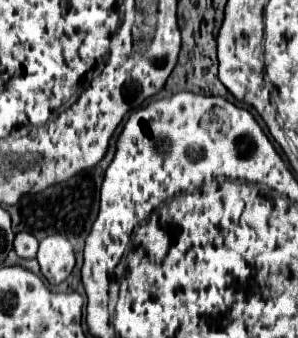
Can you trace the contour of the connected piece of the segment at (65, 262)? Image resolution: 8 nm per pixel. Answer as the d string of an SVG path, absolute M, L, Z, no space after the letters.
M47 236L47 240L41 240L37 262L49 284L61 284L75 266L75 256L69 240L63 236Z

